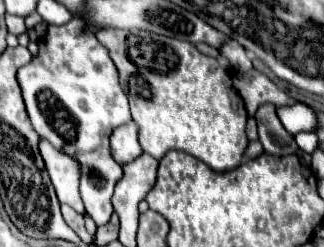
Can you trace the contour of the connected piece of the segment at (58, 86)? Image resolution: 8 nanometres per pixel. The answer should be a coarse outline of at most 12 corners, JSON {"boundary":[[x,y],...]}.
{"boundary":[[79,18],[17,72],[35,132],[81,164],[97,226],[131,122],[119,72]]}

